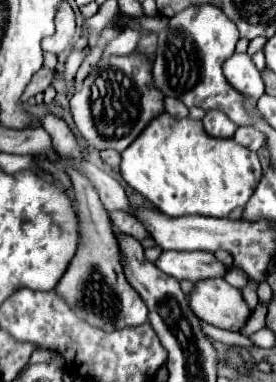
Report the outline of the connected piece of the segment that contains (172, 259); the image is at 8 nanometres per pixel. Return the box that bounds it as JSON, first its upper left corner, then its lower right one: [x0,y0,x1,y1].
[155,250,225,280]

